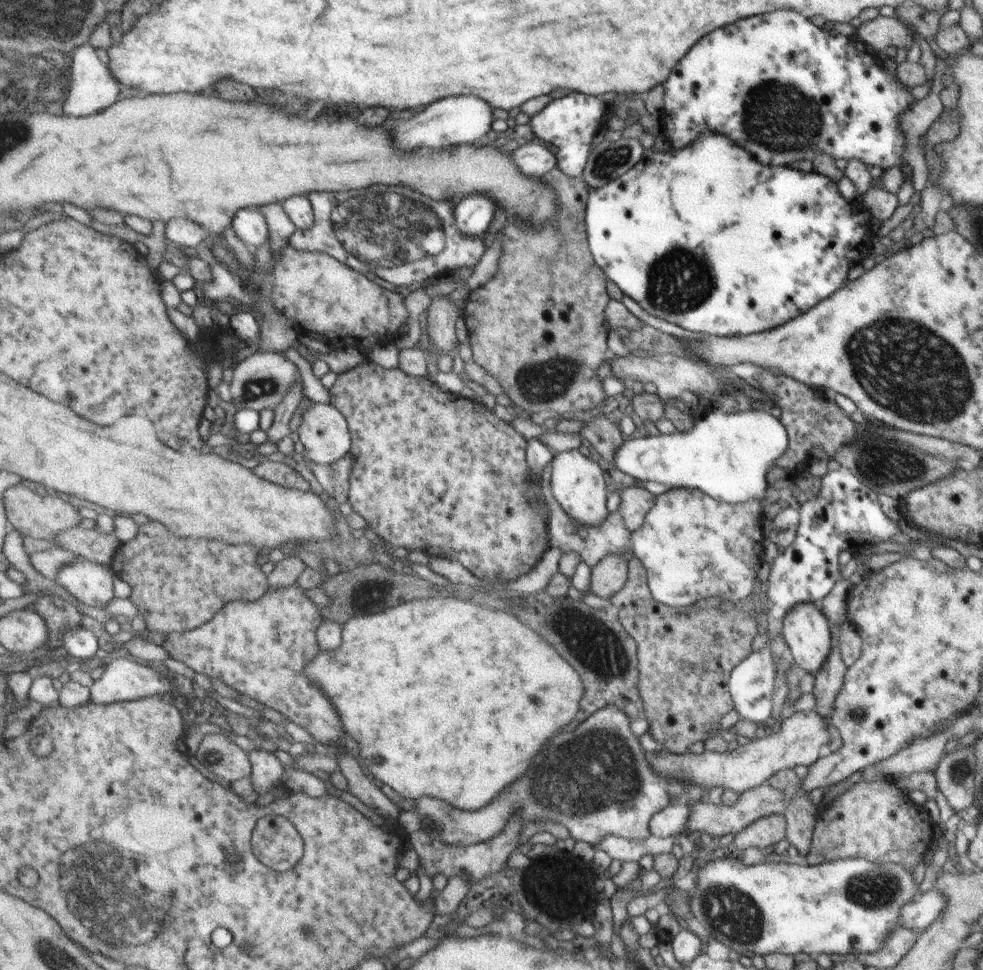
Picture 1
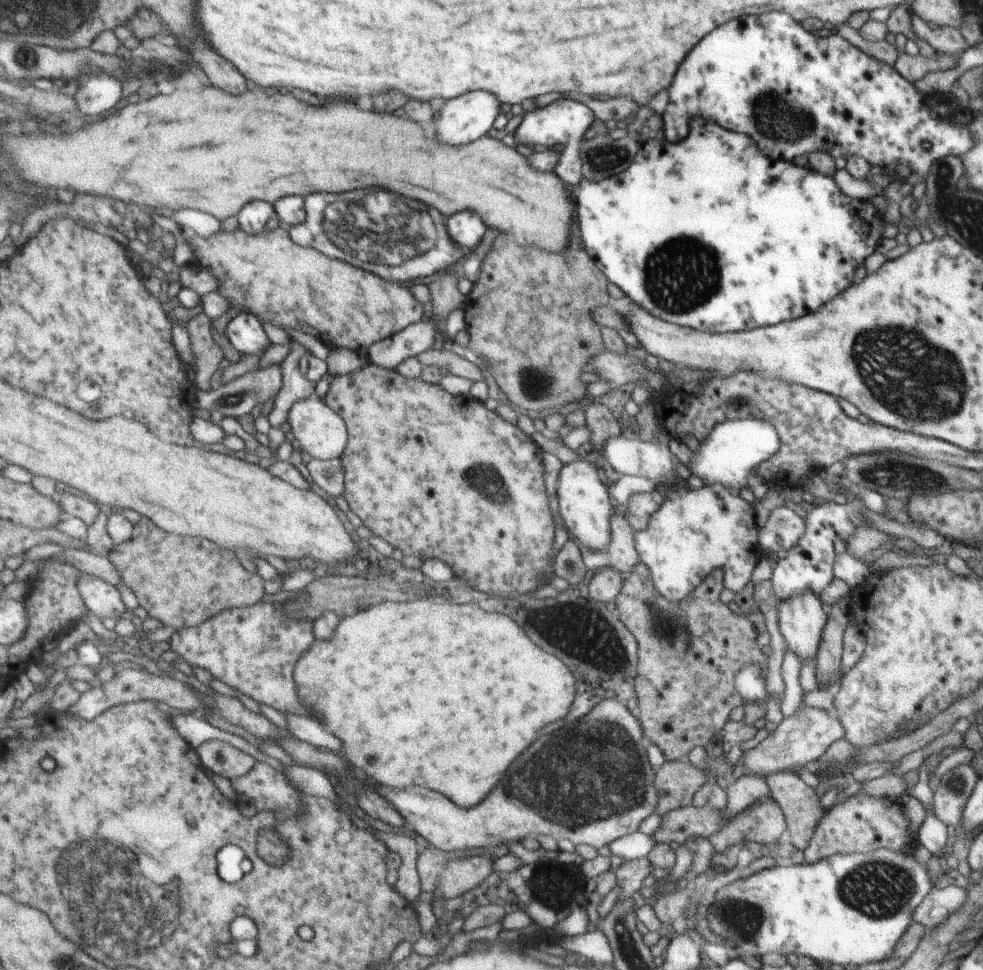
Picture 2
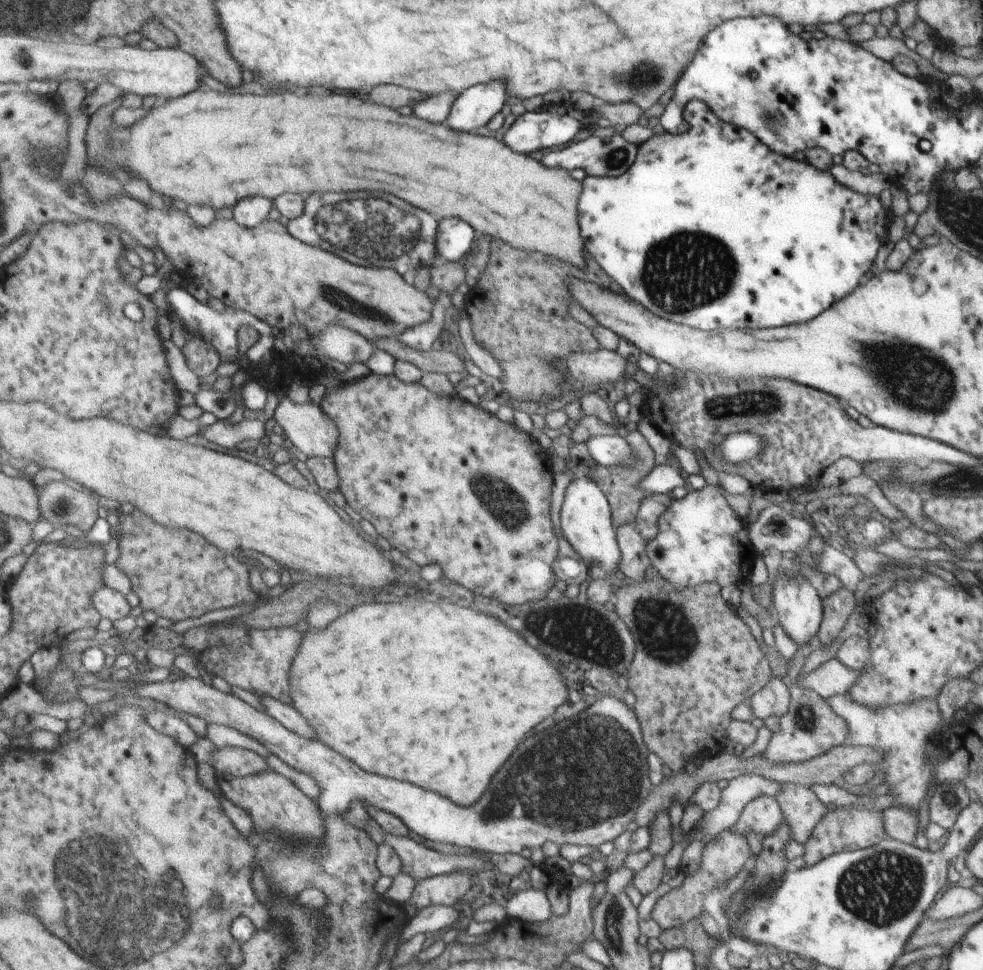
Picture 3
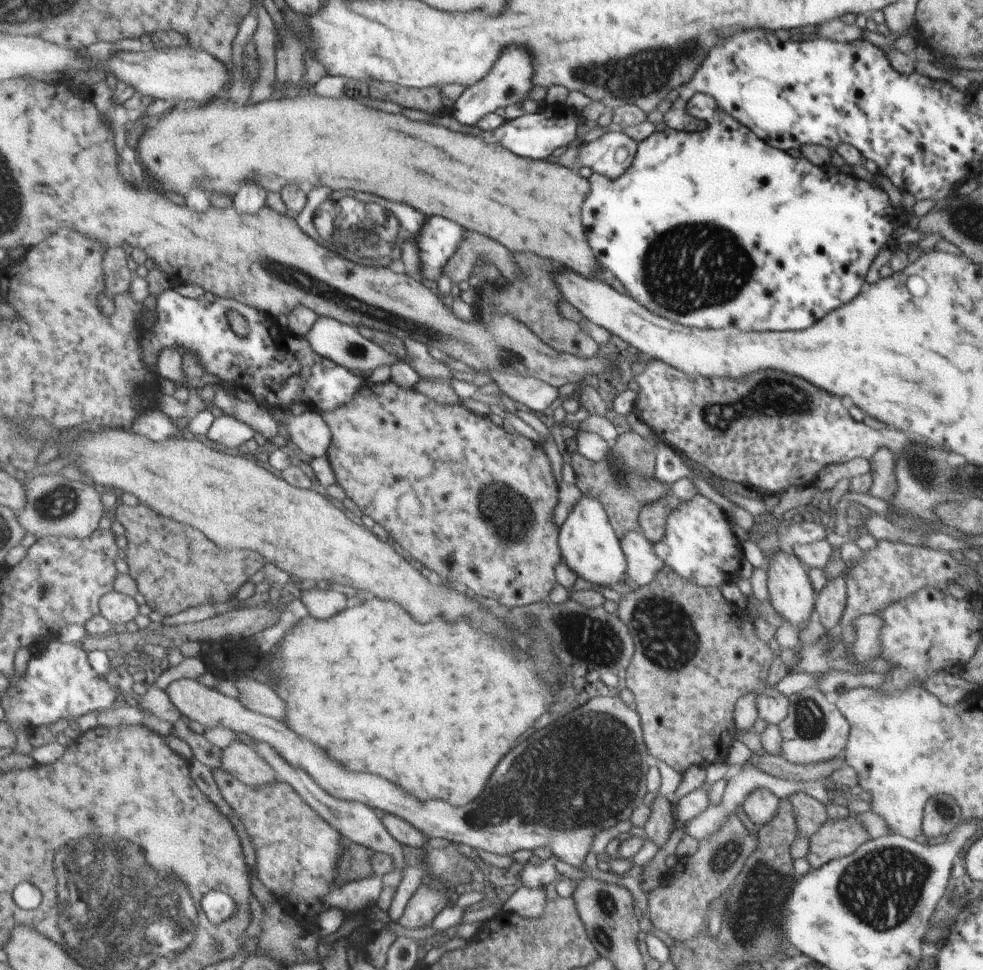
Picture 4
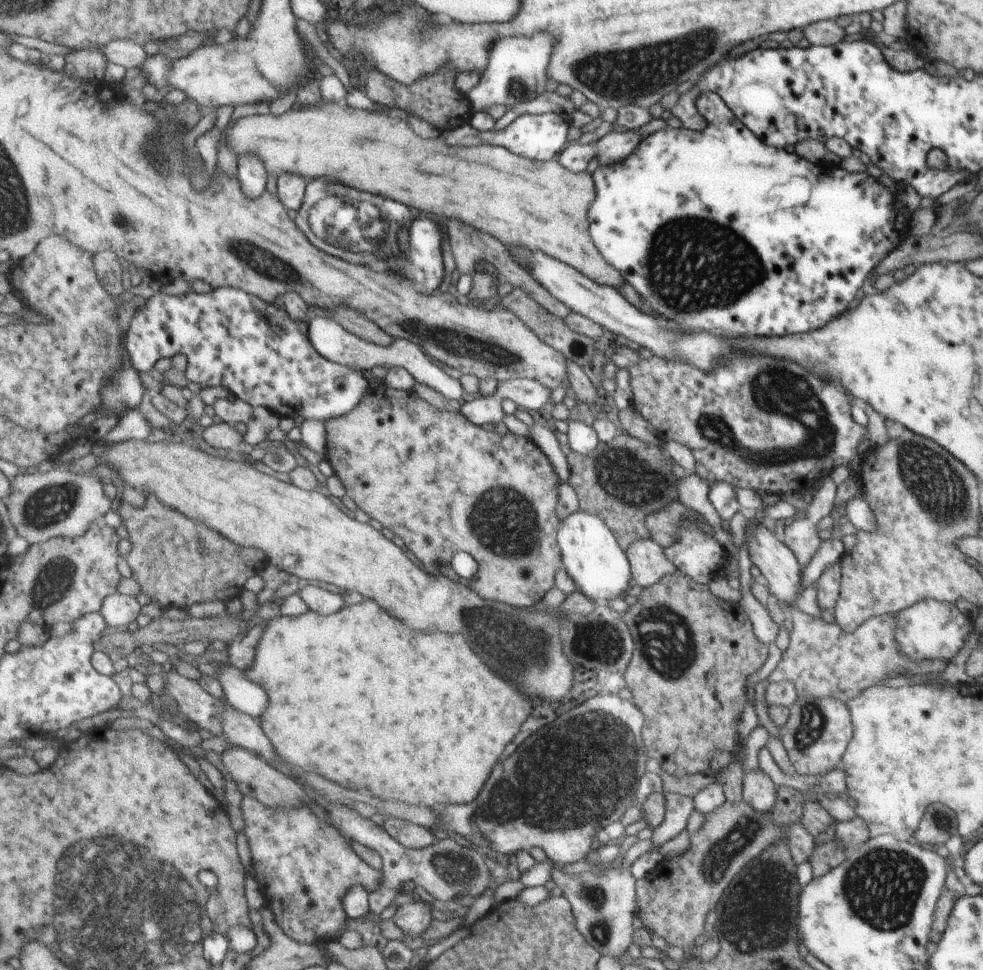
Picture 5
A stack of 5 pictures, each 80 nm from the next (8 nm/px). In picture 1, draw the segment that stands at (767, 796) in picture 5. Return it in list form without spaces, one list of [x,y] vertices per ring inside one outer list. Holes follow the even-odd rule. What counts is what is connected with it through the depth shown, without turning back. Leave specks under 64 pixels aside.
[[[767,813],[743,830],[734,834],[731,842],[735,848],[742,851],[749,846],[755,846],[763,851],[770,850],[776,842],[783,840],[786,836],[786,819],[781,813]]]

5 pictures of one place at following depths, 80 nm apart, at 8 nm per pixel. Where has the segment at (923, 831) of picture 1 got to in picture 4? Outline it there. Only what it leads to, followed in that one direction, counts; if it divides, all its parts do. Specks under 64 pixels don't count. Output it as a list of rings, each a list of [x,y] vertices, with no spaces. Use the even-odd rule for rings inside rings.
[[[850,814],[845,820],[826,820],[809,838],[809,850],[804,856],[811,869],[851,854],[860,844],[872,839],[866,829]]]

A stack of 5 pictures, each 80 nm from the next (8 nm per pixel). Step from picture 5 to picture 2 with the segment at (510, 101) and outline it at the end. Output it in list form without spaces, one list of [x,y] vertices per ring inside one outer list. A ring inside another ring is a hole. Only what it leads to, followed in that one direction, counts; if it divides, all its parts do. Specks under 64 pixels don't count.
[[[476,90],[439,103],[438,115],[431,124],[439,139],[450,145],[466,145],[487,135],[493,120],[502,111],[502,106],[492,92]]]

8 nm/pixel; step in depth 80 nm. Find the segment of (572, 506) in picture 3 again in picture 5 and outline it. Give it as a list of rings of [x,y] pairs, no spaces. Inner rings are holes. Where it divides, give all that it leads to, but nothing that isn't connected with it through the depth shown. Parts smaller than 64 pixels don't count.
[[[578,510],[563,519],[558,531],[558,545],[562,549],[563,570],[573,583],[574,590],[598,605],[598,602],[611,602],[627,588],[630,566],[627,566],[627,558],[619,550],[611,532],[595,515]]]

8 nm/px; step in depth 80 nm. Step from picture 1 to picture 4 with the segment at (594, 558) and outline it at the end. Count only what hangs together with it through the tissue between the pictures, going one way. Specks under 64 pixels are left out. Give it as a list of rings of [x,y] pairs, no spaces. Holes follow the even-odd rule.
[[[629,531],[623,534],[622,549],[627,553],[627,578],[632,586],[644,587],[655,581],[655,574],[664,567],[664,562],[655,554],[653,543],[639,533]]]

